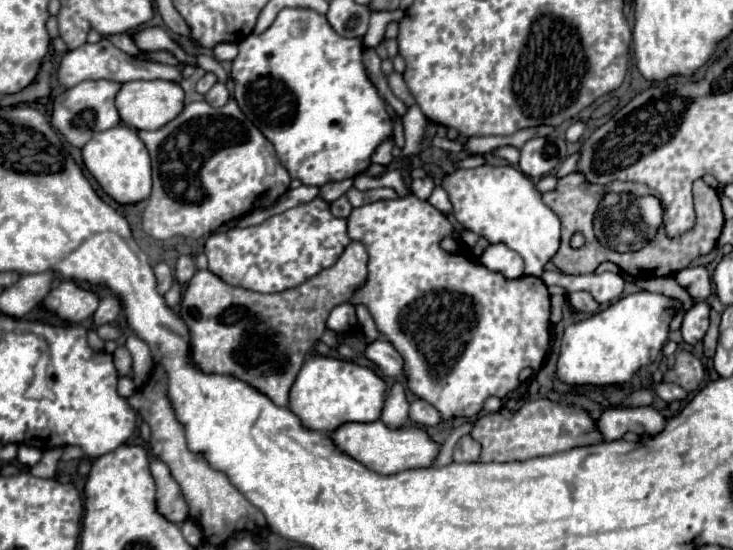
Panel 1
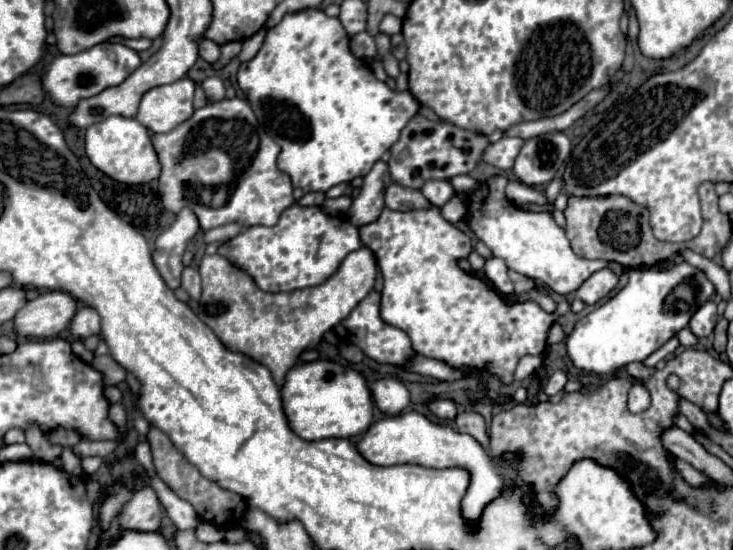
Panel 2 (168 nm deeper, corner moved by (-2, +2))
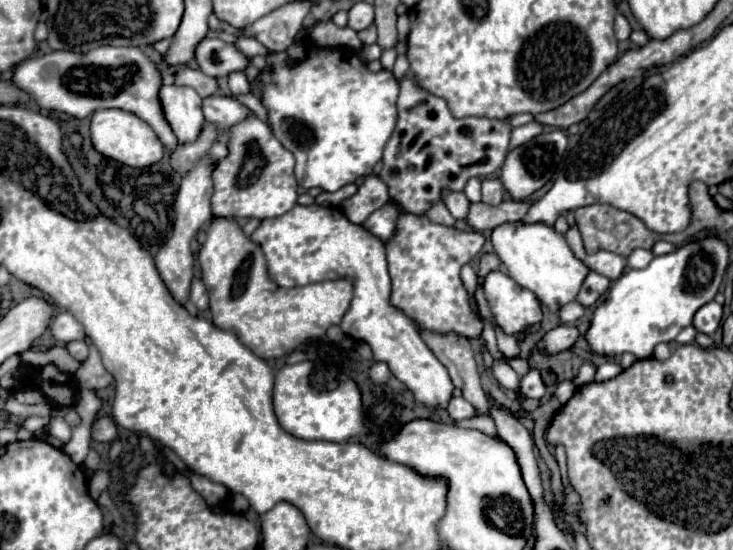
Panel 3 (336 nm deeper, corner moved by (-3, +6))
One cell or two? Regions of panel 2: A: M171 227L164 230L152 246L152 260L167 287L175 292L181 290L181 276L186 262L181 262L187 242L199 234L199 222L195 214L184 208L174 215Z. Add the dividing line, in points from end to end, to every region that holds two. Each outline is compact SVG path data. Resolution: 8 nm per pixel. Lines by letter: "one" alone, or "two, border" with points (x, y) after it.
A: one

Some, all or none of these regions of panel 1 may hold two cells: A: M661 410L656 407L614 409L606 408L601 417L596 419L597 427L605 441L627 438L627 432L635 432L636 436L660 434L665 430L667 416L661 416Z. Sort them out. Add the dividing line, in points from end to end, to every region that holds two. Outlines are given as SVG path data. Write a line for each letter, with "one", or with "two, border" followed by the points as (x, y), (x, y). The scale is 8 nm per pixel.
A: one

